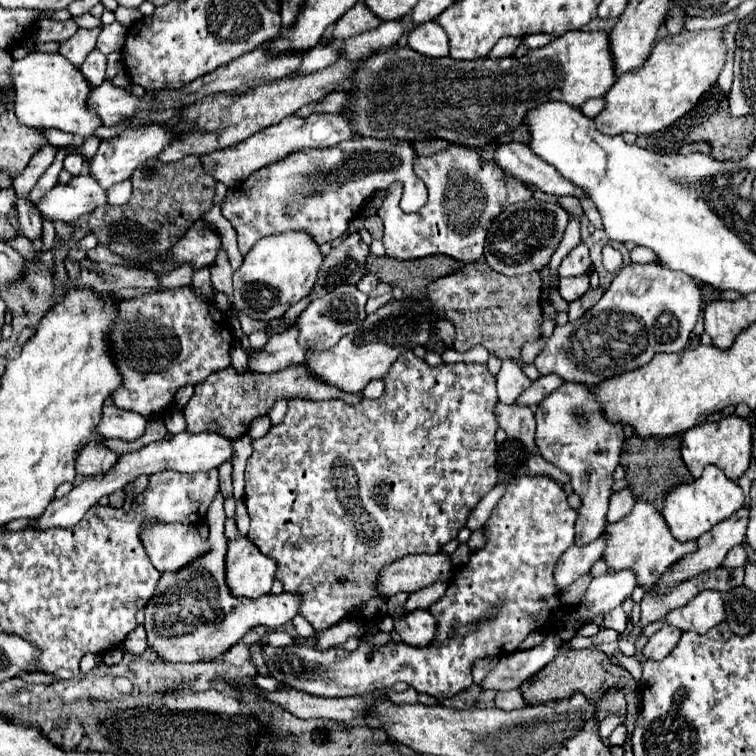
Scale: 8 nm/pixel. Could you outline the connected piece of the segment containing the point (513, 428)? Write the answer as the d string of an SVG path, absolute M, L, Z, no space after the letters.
M497 402L495 418L497 418L497 424L507 432L507 436L521 440L527 446L527 450L535 452L535 444L533 444L535 414L529 406Z

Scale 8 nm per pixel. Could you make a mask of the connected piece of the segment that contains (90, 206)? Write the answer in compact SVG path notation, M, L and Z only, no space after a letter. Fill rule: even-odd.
M81 174L73 176L67 184L57 184L33 206L39 212L41 220L73 222L83 214L91 214L105 202L105 190L89 174Z

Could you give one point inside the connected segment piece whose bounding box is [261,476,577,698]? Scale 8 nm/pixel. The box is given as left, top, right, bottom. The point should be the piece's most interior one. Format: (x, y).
(507, 591)

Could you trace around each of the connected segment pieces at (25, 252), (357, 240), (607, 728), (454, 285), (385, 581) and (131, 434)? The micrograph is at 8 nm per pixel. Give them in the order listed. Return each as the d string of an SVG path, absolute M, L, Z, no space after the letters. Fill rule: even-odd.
M18 235L17 238L9 240L7 243L9 243L9 246L11 246L14 250L17 250L23 258L29 259L33 257L34 250L32 242L25 238L25 236Z
M357 232L345 236L323 258L315 288L307 298L315 300L335 290L339 284L357 284L365 276L367 254L369 254L369 246L361 242L361 236Z
M623 712L607 714L607 718L601 722L601 736L603 736L603 738L609 738L609 736L611 736L611 732L613 732L621 722L625 722Z
M485 260L465 264L453 274L447 274L427 286L427 300L431 300L431 314L437 318L451 320L455 324L455 342L453 348L457 352L471 350L473 346L485 346L489 352L497 354L501 360L509 358L519 362L521 348L525 342L535 342L541 336L541 276L539 272L531 272L525 276L503 276L485 264Z
M411 554L391 562L381 578L379 592L381 596L393 596L397 592L417 592L425 586L431 586L437 580L449 582L453 576L453 562L449 554Z
M107 400L107 404L103 404L103 422L99 422L99 434L103 438L137 440L143 436L147 424L149 420L143 418L141 414L121 410L113 406L111 400Z

